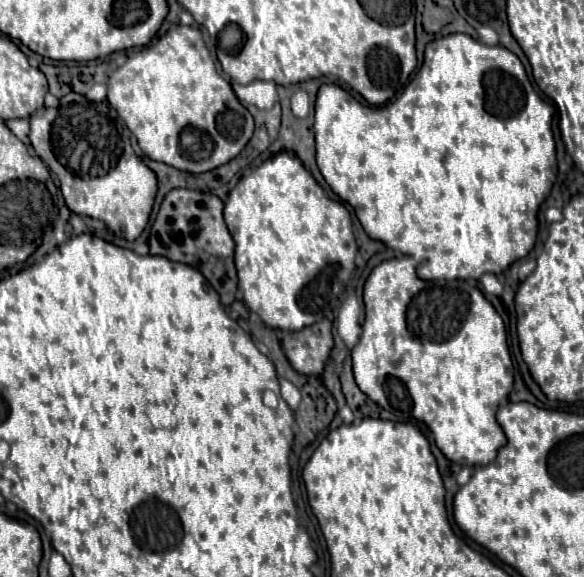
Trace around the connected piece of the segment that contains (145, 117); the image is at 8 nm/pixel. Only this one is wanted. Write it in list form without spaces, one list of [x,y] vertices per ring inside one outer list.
[[[177,26],[151,46],[136,48],[128,55],[126,51],[119,51],[110,56],[111,64],[116,65],[108,71],[107,98],[129,130],[137,136],[139,146],[149,158],[185,172],[209,172],[221,164],[227,164],[245,148],[253,134],[253,116],[235,98],[231,84],[217,72],[199,28]]]

